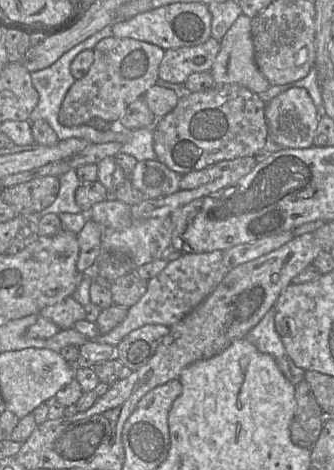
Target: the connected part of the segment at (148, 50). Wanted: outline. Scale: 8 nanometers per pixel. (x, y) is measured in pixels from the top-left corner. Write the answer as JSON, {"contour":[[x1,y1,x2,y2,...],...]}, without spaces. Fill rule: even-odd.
{"contour":[[109,37,93,49,94,60,87,74,76,80,66,93,59,122,67,127,85,125,92,118,118,124,128,106,156,85,165,50,130,38]]}

